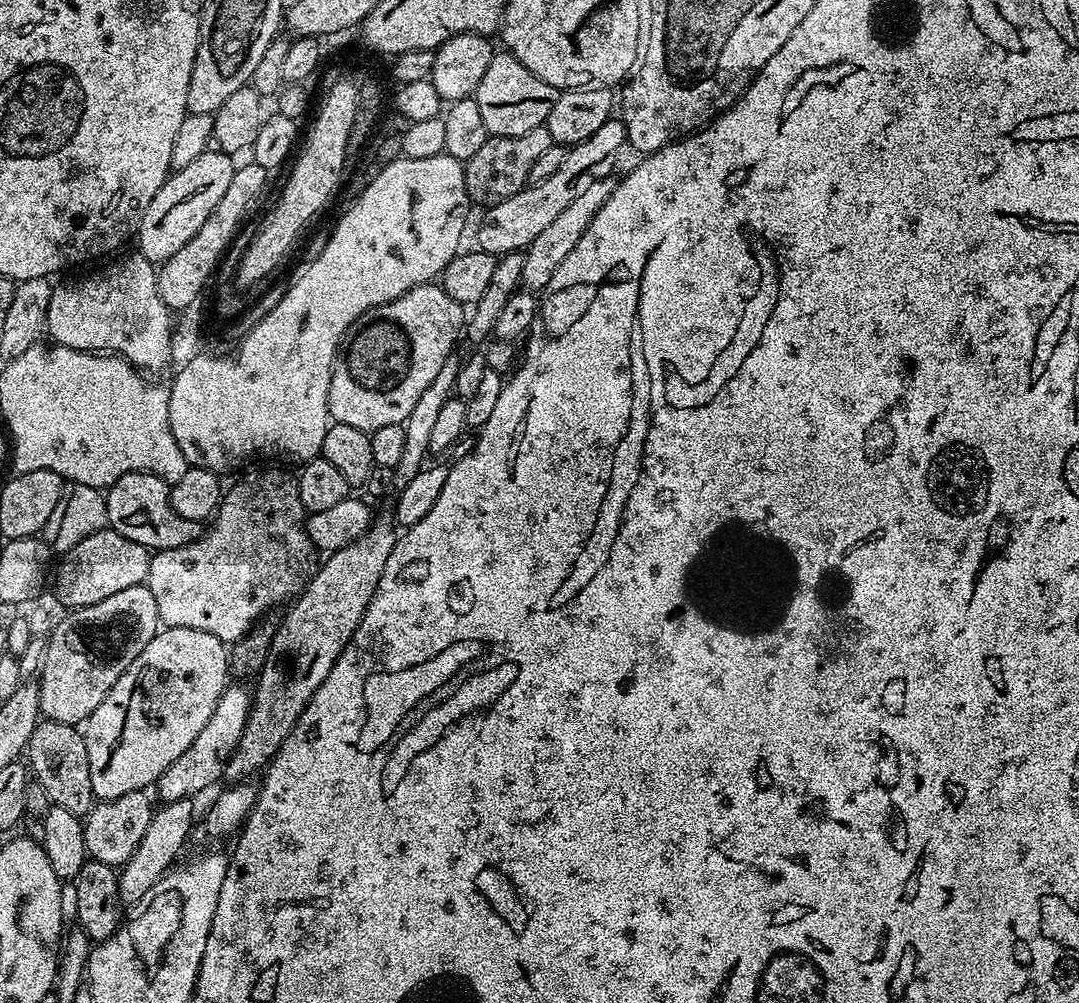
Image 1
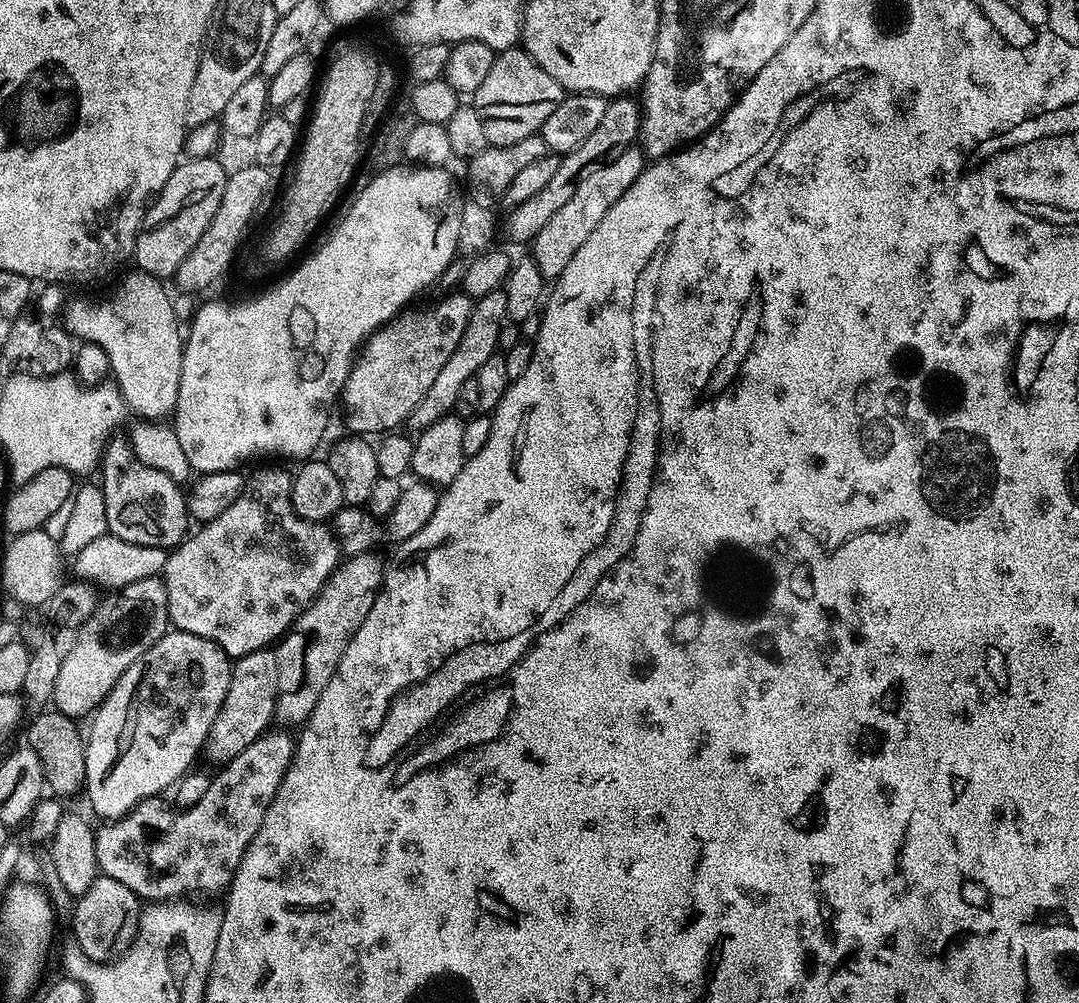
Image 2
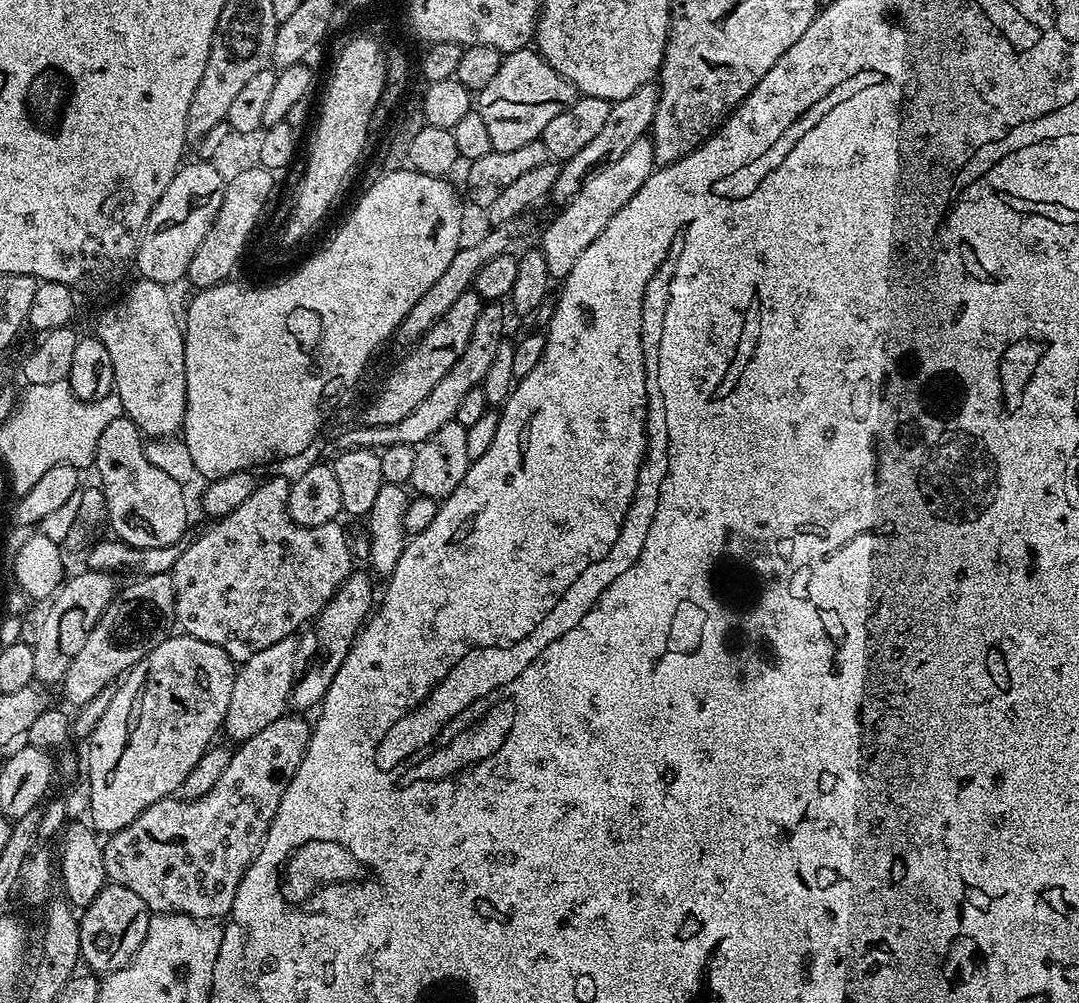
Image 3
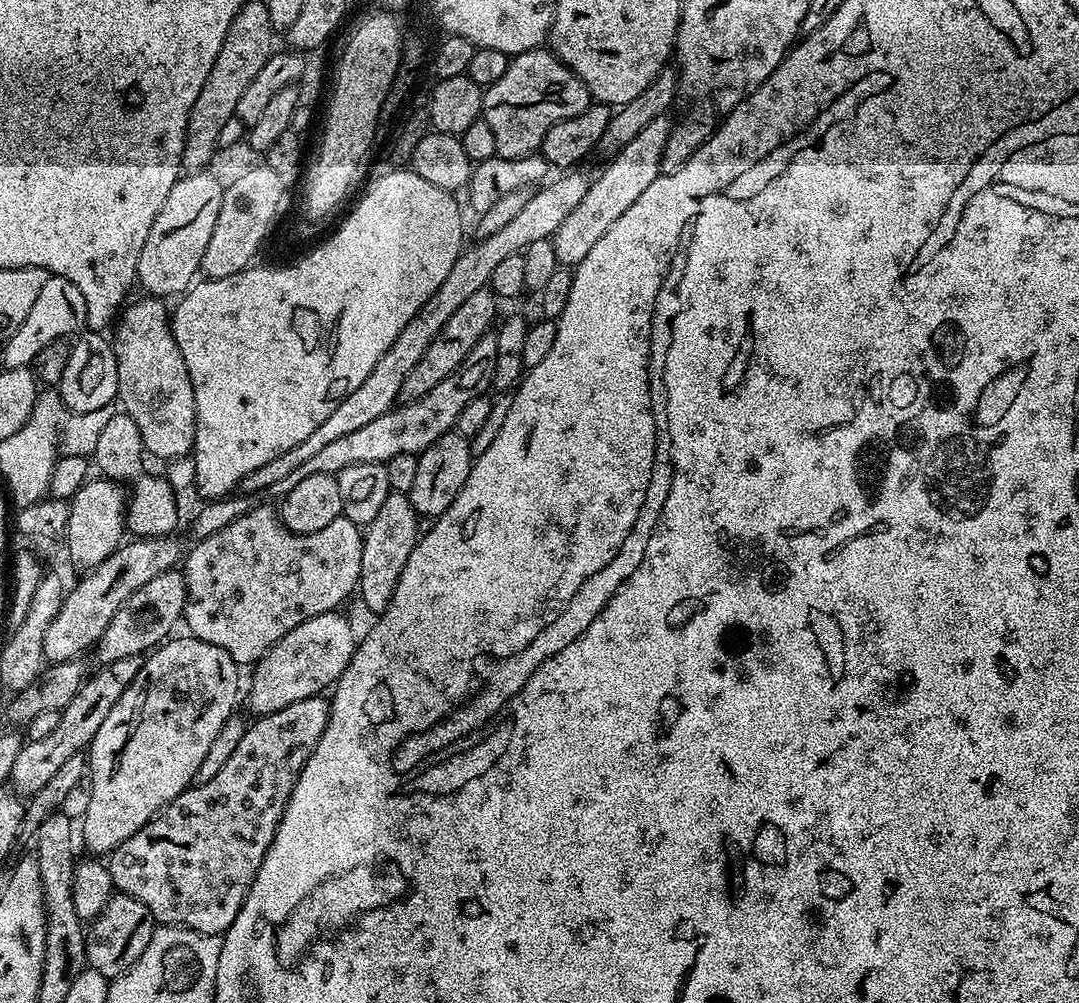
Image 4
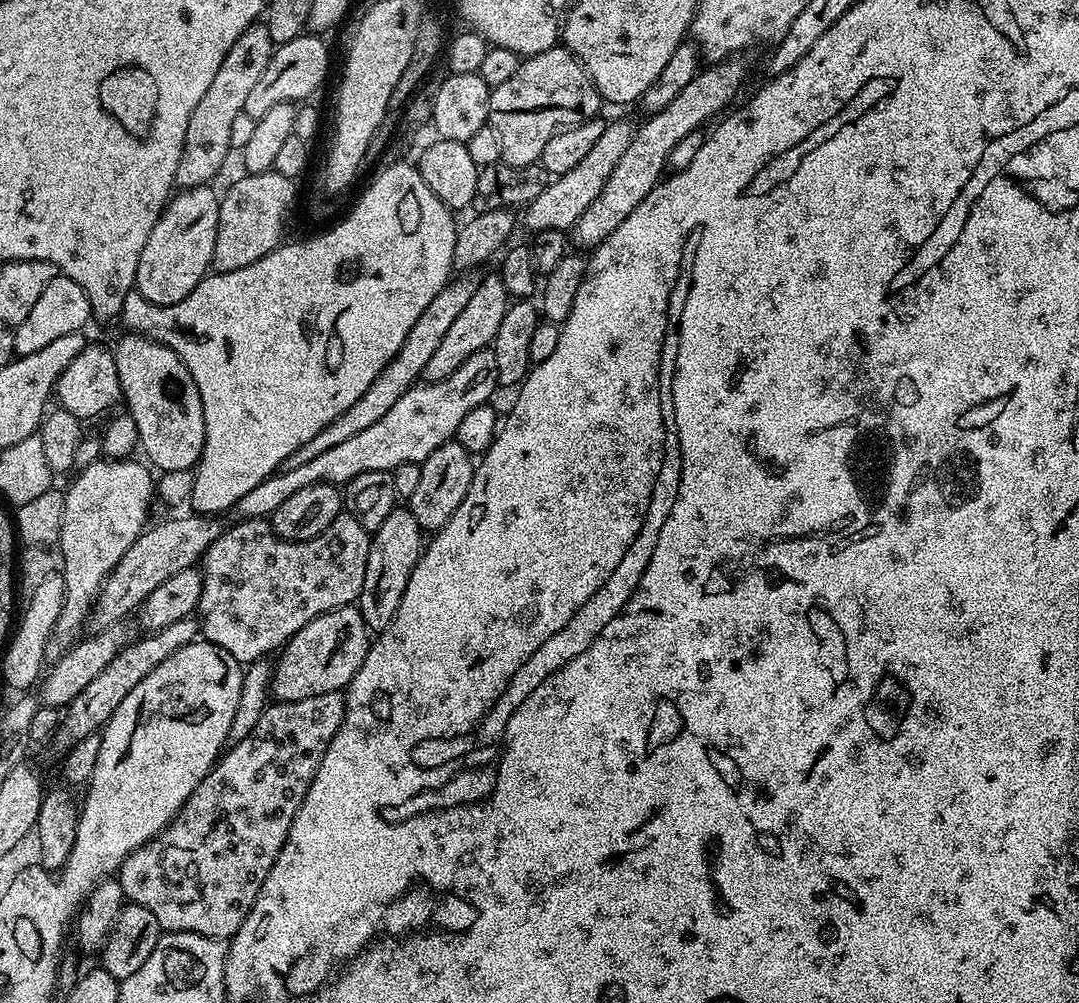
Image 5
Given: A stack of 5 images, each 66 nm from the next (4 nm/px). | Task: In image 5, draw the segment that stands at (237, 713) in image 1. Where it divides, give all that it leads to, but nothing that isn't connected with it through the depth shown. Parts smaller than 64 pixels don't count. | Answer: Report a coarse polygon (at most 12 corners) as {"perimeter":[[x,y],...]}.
{"perimeter":[[351,604],[306,622],[275,657],[282,701],[344,692],[370,629]]}

